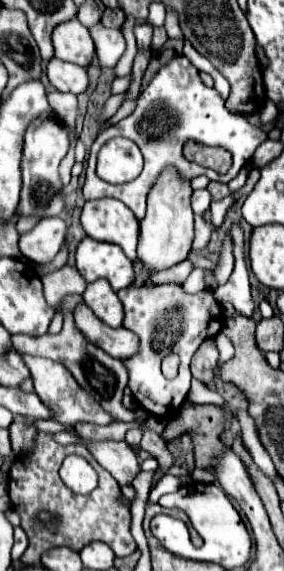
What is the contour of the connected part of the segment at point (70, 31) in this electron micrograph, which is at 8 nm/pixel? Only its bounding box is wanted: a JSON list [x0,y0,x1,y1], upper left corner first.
[52,19,94,67]

